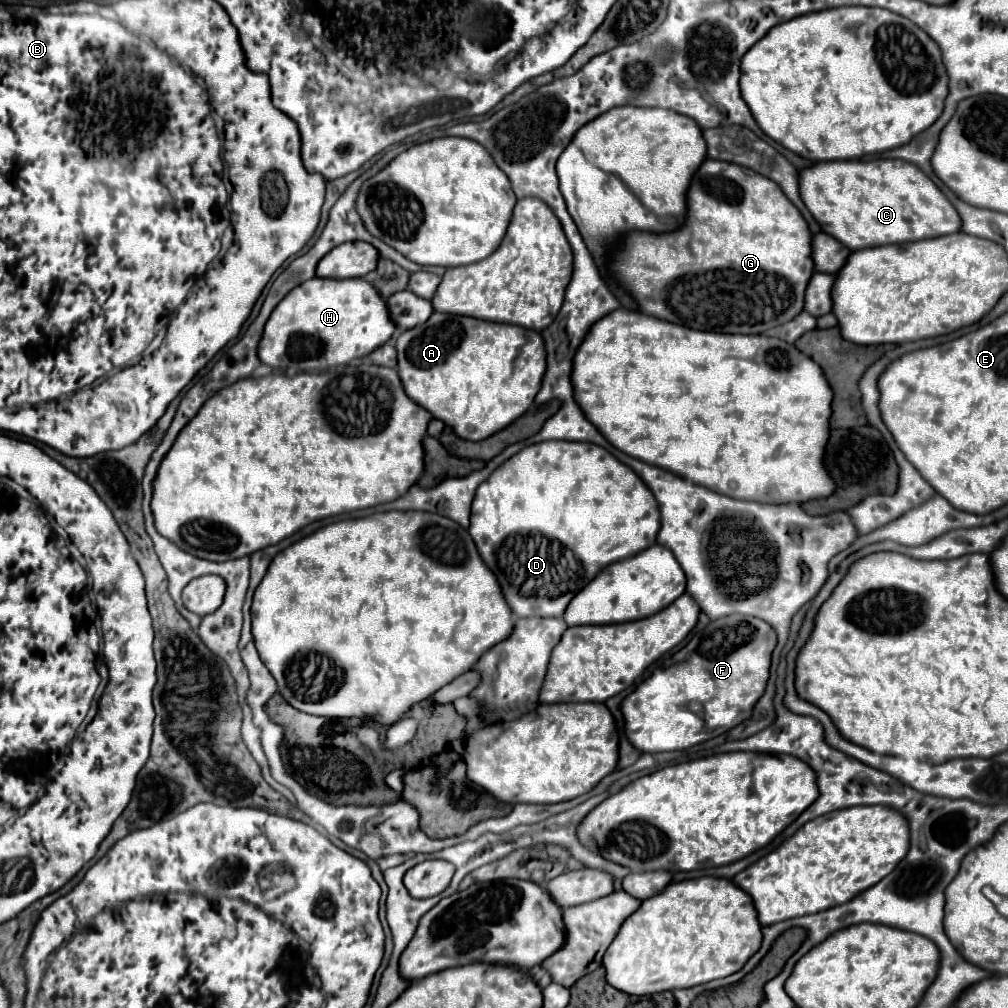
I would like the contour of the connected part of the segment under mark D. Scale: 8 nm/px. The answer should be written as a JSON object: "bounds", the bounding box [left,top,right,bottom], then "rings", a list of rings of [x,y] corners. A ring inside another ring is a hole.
{"bounds":[468,441,658,617],"rings":[[[546,441],[524,447],[478,487],[468,531],[482,561],[496,575],[514,617],[562,617],[572,597],[604,567],[654,545],[658,529],[658,503],[630,467],[594,443]]]}

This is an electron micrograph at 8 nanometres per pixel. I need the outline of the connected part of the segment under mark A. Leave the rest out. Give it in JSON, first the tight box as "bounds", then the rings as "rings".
{"bounds":[394,313,546,441],"rings":[[[432,313],[426,323],[400,333],[394,347],[398,351],[396,371],[406,395],[468,441],[482,441],[516,421],[532,405],[546,369],[544,341],[538,331],[460,315]]]}

